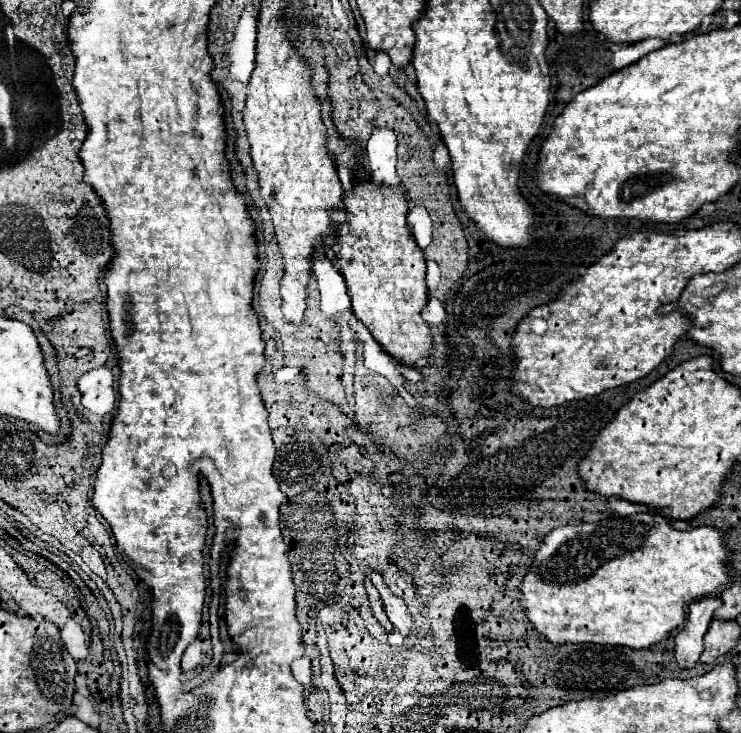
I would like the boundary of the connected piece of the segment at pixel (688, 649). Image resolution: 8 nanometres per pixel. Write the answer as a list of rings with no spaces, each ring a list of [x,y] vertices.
[[[703,597],[691,603],[683,631],[675,637],[675,659],[681,669],[693,669],[703,651],[703,637],[709,629],[715,609],[721,607],[719,597]]]

